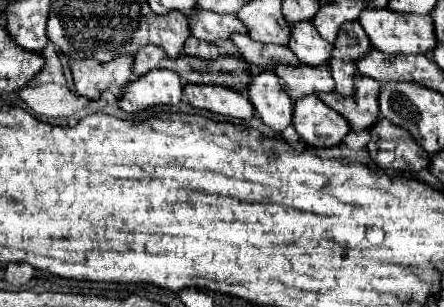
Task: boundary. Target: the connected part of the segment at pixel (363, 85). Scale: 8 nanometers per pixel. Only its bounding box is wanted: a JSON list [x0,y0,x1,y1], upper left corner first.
[319,75,379,131]

